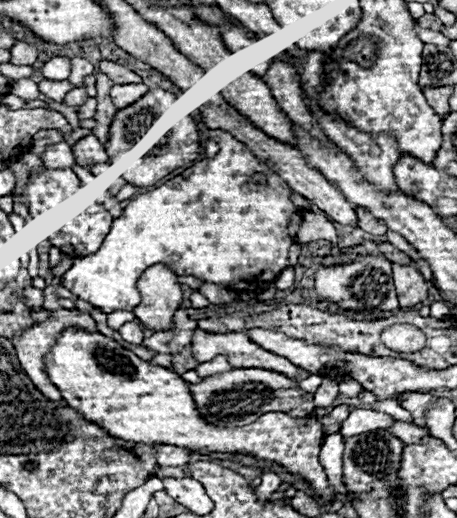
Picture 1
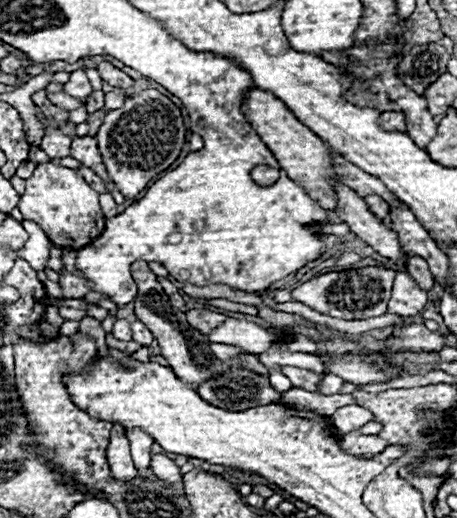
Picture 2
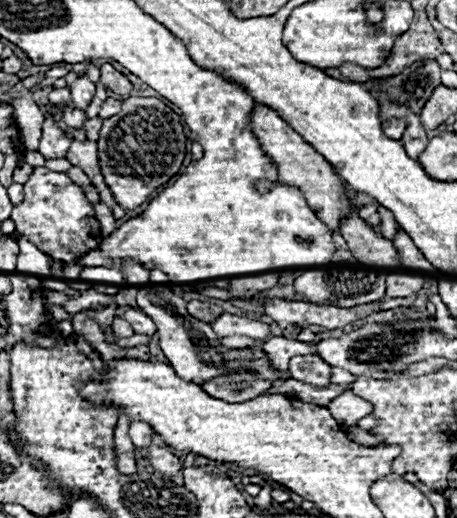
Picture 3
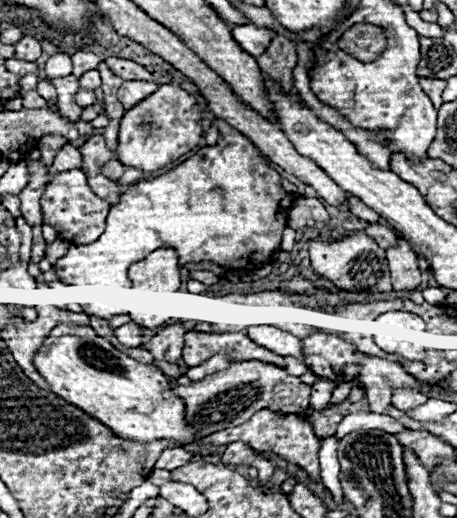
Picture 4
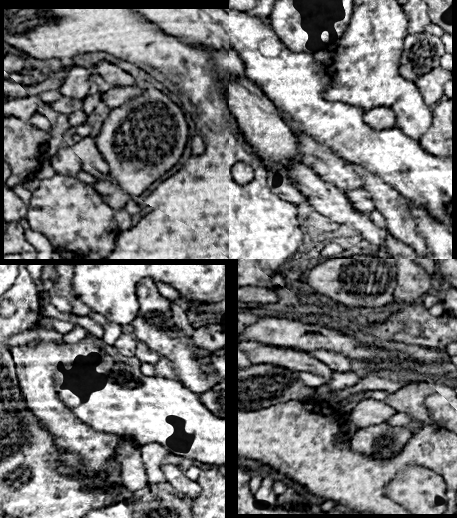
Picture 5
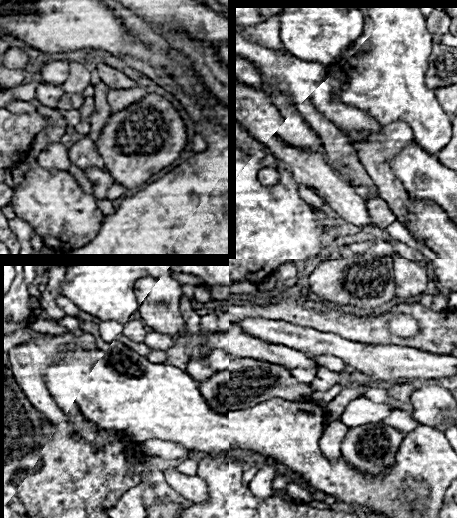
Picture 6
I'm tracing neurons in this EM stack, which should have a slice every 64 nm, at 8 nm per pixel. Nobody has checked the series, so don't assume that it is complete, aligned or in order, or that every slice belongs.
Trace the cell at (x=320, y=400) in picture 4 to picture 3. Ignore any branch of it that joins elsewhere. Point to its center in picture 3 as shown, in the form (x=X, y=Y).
(x=340, y=377)

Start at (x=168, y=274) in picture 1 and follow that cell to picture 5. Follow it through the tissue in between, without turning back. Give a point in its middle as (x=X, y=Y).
(x=154, y=326)

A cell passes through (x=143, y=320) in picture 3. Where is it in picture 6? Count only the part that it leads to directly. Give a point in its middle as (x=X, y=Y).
(x=155, y=340)

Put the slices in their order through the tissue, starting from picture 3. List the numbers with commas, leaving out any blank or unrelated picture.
3, 2, 5, 6, 1, 4

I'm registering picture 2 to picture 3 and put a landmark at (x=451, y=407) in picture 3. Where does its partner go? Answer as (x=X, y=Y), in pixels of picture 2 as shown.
(x=443, y=414)

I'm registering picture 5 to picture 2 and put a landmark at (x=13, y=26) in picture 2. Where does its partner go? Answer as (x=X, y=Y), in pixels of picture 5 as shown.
(x=8, y=27)

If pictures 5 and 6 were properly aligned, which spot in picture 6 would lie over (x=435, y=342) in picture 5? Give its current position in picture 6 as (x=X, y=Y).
(x=436, y=344)

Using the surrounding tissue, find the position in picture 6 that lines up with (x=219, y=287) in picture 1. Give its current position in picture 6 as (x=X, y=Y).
(x=223, y=282)

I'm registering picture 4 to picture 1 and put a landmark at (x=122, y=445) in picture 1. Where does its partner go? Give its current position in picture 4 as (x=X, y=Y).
(x=118, y=446)

